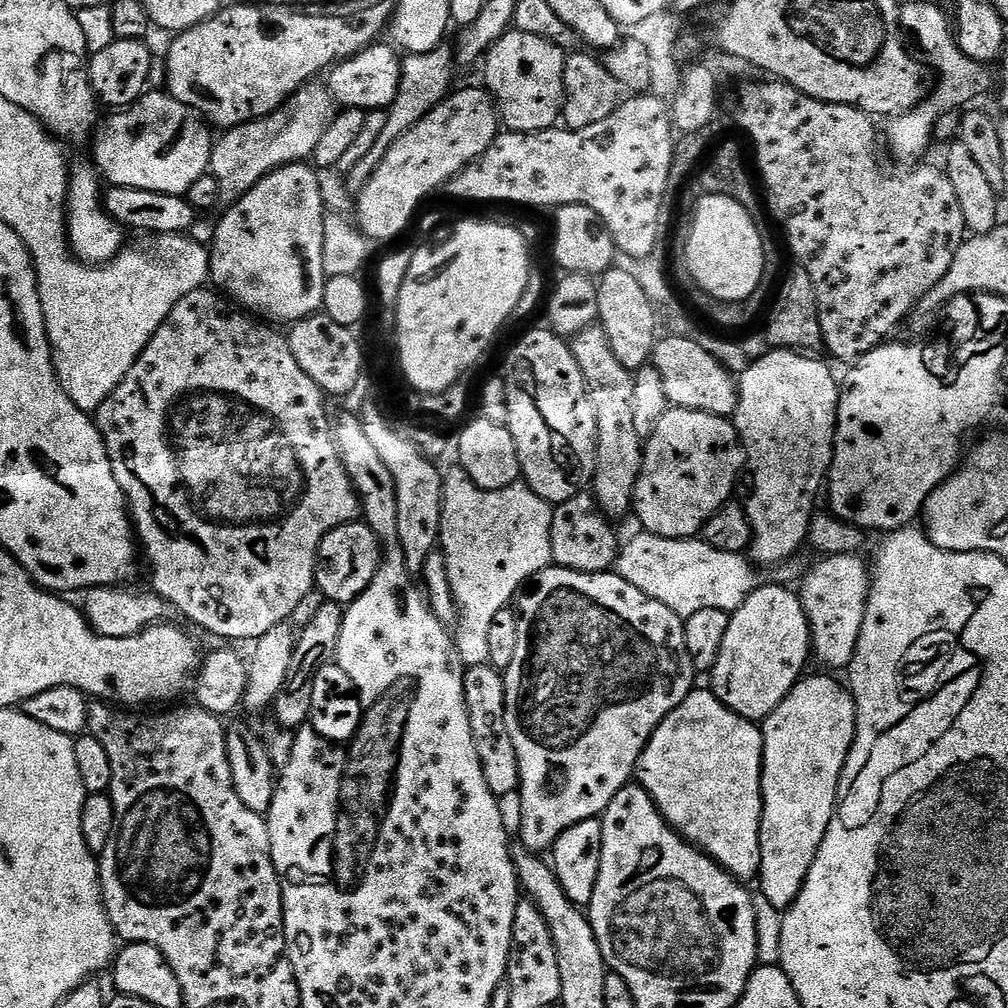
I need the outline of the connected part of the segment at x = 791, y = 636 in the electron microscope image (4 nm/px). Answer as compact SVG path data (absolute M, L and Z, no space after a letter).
M764 584L753 587L742 606L731 613L726 626L726 638L722 638L722 650L718 662L710 673L711 691L725 706L742 718L753 722L762 722L790 694L790 690L805 675L804 667L810 664L812 639L808 630L808 619L799 595L780 584Z

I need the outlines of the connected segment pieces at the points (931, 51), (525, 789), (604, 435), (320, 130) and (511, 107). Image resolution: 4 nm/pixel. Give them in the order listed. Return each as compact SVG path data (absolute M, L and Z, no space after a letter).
M910 2L908 4L905 3L901 7L901 10L900 10L900 29L901 29L901 33L903 34L903 36L905 38L905 41L907 42L908 46L912 47L914 49L914 52L915 52L915 55L917 56L917 59L920 60L920 62L922 64L924 64L925 67L928 67L934 74L936 72L936 74L938 76L938 82L936 84L936 81L935 81L935 84L934 84L935 91L933 91L931 94L925 96L925 98L924 98L924 100L922 101L921 104L916 105L915 108L911 108L909 110L909 112L904 113L903 116L895 117L895 119L893 119L891 121L891 123L889 123L889 124L892 124L892 125L890 125L889 128L888 128L888 144L889 144L890 147L892 147L893 154L896 155L898 159L900 159L900 160L897 160L897 161L900 161L900 162L916 162L916 161L919 161L921 159L921 157L923 157L923 156L920 156L920 155L922 155L923 152L927 150L928 143L930 143L931 140L932 140L932 131L935 130L936 123L938 123L939 120L940 120L940 112L952 112L952 111L955 110L955 108L960 108L961 107L960 109L963 109L965 106L968 106L968 105L963 106L963 104L968 104L968 103L971 102L971 100L978 99L979 96L982 95L983 92L986 91L987 88L991 86L992 76L991 76L990 73L988 73L988 72L991 72L991 71L989 71L989 69L987 67L985 67L985 65L982 65L982 64L978 63L976 60L971 60L970 58L966 58L966 54L962 54L962 50L956 44L956 38L955 38L955 35L954 35L954 24L953 24L953 21L950 19L949 13L948 13L948 16L947 16L947 14L942 9L938 8L936 5L934 5L930 2Z
M549 566L543 568L534 578L524 585L518 596L518 647L514 650L514 662L502 673L506 686L506 726L510 726L510 738L514 742L516 761L520 771L520 840L519 843L529 852L544 854L555 845L556 839L570 826L578 822L595 820L610 806L614 794L622 790L632 779L636 764L648 739L654 734L666 717L694 690L692 684L698 679L698 673L690 662L690 654L686 650L686 634L684 620L670 606L662 606L654 598L642 594L638 586L630 586L630 582L617 576L615 571L575 572L565 568Z
M594 323L571 337L570 347L578 370L582 370L588 401L594 410L596 423L596 475L591 487L601 510L609 518L629 515L636 495L636 483L640 477L640 463L644 461L642 438L634 430L634 382L633 369L622 366L610 350L606 330Z
M308 81L303 84L282 104L278 110L262 119L251 120L242 123L234 128L227 129L215 141L212 150L209 171L218 182L219 200L223 207L231 207L244 197L250 189L274 169L281 168L283 165L297 164L307 161L314 150L317 148L319 139L326 134L326 128L334 115L334 101L327 90L327 85L321 81Z
M515 30L505 32L488 49L482 60L483 83L496 101L499 119L507 131L546 132L561 119L565 55L565 49L550 41Z

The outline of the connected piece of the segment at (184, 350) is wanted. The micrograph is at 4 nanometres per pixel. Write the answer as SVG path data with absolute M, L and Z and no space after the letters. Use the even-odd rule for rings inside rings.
M208 291L186 294L186 298L174 306L164 325L156 331L154 338L150 338L146 350L142 350L134 362L130 374L122 378L114 394L110 394L110 398L106 398L106 402L102 402L102 406L94 413L94 419L96 429L104 439L114 478L118 478L118 486L122 486L124 499L128 501L135 539L142 549L143 559L144 556L148 559L148 572L152 575L151 591L170 602L177 613L181 617L185 616L190 623L221 636L224 639L221 641L255 642L262 634L266 634L266 630L274 630L274 626L291 621L300 603L314 592L316 555L322 538L330 534L330 526L336 527L336 522L350 524L359 521L362 513L360 500L352 489L336 449L334 428L330 416L328 420L328 408L324 405L326 393L316 385L314 378L310 378L310 374L306 374L306 370L302 370L302 366L298 366L298 358L294 358L290 350L287 335L283 331L275 332L272 329L275 327L257 322L251 315L237 310L223 295ZM286 478L288 482L308 484L304 500L292 506L294 510L290 518L280 516L280 482L286 482Z

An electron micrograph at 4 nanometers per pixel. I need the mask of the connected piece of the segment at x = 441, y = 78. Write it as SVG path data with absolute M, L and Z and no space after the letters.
M441 46L430 50L426 54L408 54L400 62L400 81L398 82L398 94L394 102L386 109L388 117L386 126L382 129L380 137L374 141L374 146L358 161L352 170L347 172L348 188L352 194L358 194L366 186L366 182L374 174L374 170L382 162L386 150L402 138L415 124L422 122L430 110L434 110L445 96L449 95L452 80L452 68L454 69L454 52L451 47Z

